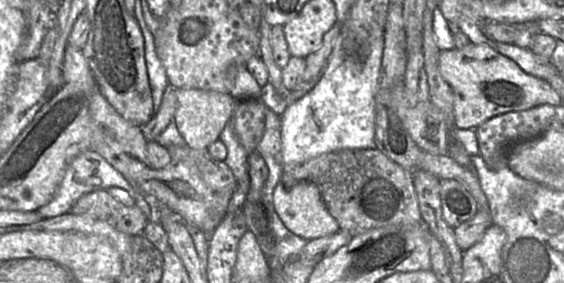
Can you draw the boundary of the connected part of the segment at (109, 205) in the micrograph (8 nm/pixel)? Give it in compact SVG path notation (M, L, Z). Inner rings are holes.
M106 190L83 195L69 213L105 221L116 230L131 236L141 234L148 222L139 206L126 206L115 200Z

